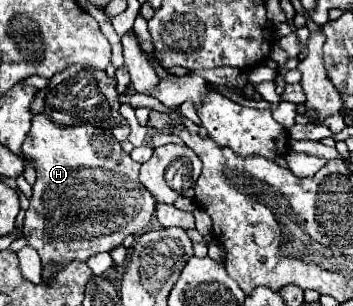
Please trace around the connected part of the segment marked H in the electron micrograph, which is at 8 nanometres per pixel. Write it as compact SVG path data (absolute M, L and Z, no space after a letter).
M36 114L32 116L32 128L22 144L22 154L24 158L32 158L36 168L36 182L32 186L22 234L28 246L42 258L42 280L46 284L52 284L56 268L62 268L72 260L88 260L92 254L108 252L120 246L128 234L140 234L148 226L156 200L138 180L140 164L122 150L110 130L94 124L56 126L48 116Z

